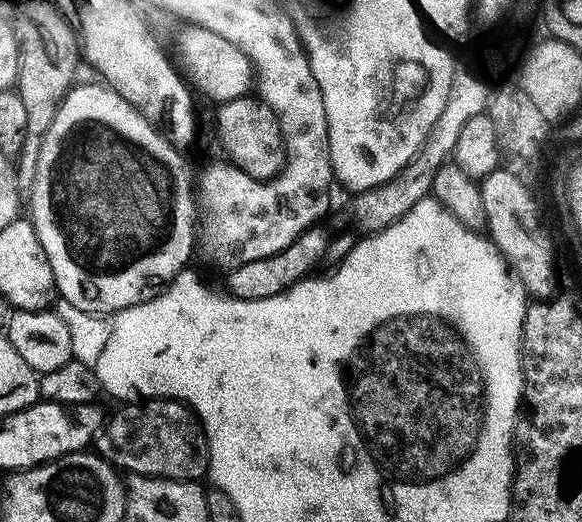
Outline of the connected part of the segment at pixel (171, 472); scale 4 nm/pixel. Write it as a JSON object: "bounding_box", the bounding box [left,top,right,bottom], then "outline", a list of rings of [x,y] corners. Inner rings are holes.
{"bounding_box":[105,400,210,482],"outline":[[[150,400],[143,406],[146,407],[139,412],[135,422],[130,410],[109,419],[108,434],[110,430],[110,446],[114,450],[105,451],[106,461],[119,471],[131,470],[129,473],[139,478],[164,478],[167,482],[198,482],[205,479],[210,469],[210,454],[206,450],[206,433],[193,410],[182,402],[169,400]]]}

